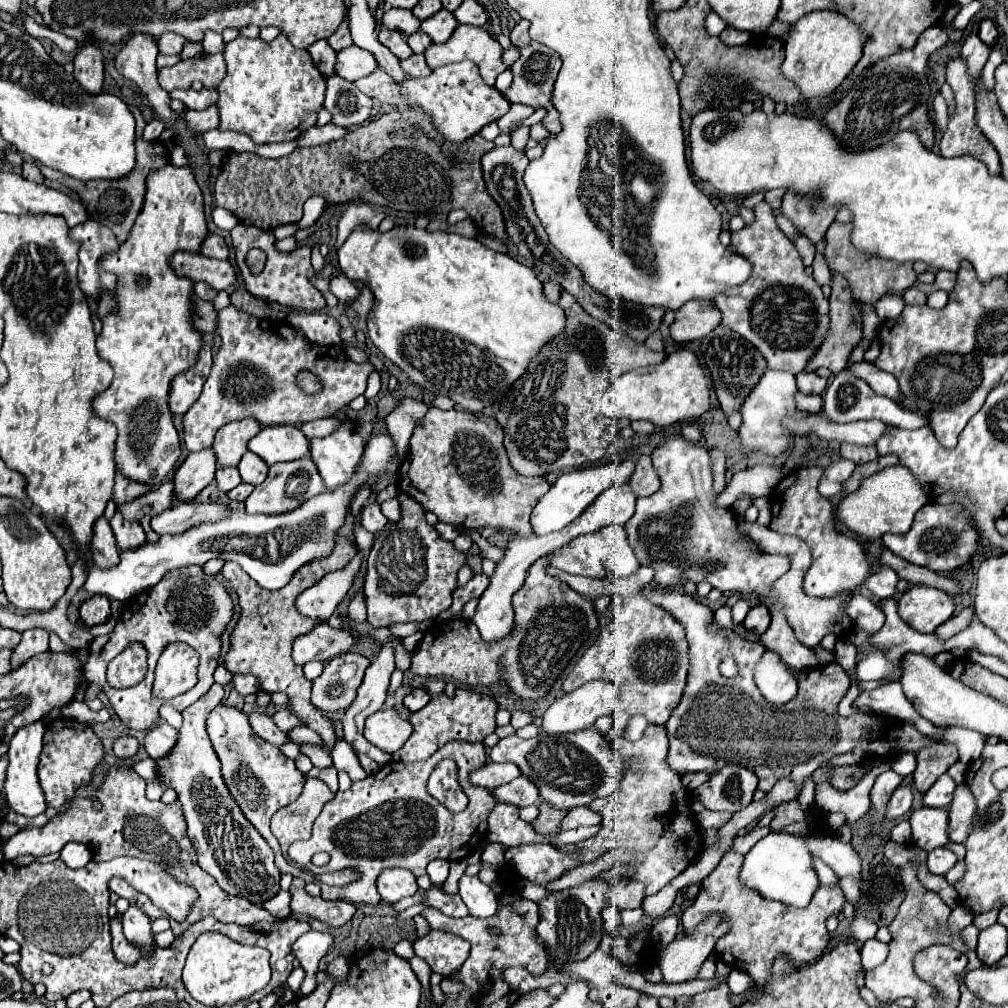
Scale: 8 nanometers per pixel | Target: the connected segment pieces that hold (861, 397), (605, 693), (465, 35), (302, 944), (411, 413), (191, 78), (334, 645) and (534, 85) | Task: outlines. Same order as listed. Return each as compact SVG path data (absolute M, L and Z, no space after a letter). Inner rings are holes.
M849 368L841 370L839 374L835 374L833 382L827 386L827 392L823 392L823 414L831 420L831 422L855 422L855 420L871 420L877 418L885 424L893 424L893 426L901 426L901 428L921 428L929 424L929 416L925 414L917 414L911 410L901 410L899 404L895 404L893 400L887 400L885 396L877 396L865 380L857 378ZM833 418L855 418L855 420L833 420Z
M587 682L581 688L565 694L563 698L555 700L543 714L543 730L547 734L563 734L563 732L577 732L585 730L595 724L597 718L607 716L617 706L617 688L611 682Z
M457 26L453 36L443 44L431 44L425 50L429 68L439 68L445 64L471 60L479 66L485 84L495 86L495 78L507 70L501 60L501 44L485 30L477 26Z
M307 932L303 934L295 944L293 952L299 960L299 964L305 968L307 978L301 984L301 996L307 996L309 992L315 990L315 972L319 966L319 960L327 954L329 946L333 944L333 936L329 932Z
M403 398L395 410L385 418L387 422L387 430L389 430L389 436L393 438L393 444L395 444L395 458L399 460L399 464L405 460L407 452L409 452L409 438L413 436L413 428L415 428L415 422L419 418L425 416L425 412L429 410L427 404L419 402L419 400L411 400L411 398Z
M203 54L195 60L181 60L175 66L159 70L159 84L163 90L189 90L195 80L203 82L205 88L217 88L225 78L225 60L223 54Z
M319 622L307 634L293 640L293 662L307 664L311 660L327 662L343 652L347 652L355 640L345 630L335 630L327 622Z
M521 20L513 30L511 30L511 42L519 48L521 52L521 58L511 66L513 70L513 84L511 88L505 92L505 98L509 102L521 102L521 104L529 104L533 108L537 106L545 106L547 108L547 116L541 120L543 126L551 132L551 134L557 134L561 130L561 122L559 122L559 114L557 114L557 108L553 106L551 102L551 96L553 96L553 84L555 84L555 78L557 78L557 72L561 68L561 58L547 46L539 44L539 42L533 42L529 38L529 22L527 20Z

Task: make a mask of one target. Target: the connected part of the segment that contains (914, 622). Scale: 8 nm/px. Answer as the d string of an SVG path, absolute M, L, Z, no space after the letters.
M911 586L899 600L899 616L915 630L927 634L955 612L953 598L937 588Z

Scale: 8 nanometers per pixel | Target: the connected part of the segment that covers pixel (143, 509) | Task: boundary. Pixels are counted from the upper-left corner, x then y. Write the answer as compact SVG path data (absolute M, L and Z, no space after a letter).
M163 482L159 488L147 492L145 496L129 502L129 504L121 504L121 514L125 514L125 518L129 518L131 522L141 522L141 518L145 516L157 516L163 510L171 510L175 506L175 494L173 494L173 482Z

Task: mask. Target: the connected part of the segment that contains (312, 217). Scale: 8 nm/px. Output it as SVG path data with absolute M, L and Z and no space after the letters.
M321 196L309 198L309 200L305 202L305 214L303 214L303 218L297 222L297 226L299 226L299 228L309 228L309 226L313 226L313 224L317 222L317 218L321 216L323 208L325 208L325 200L323 200Z

